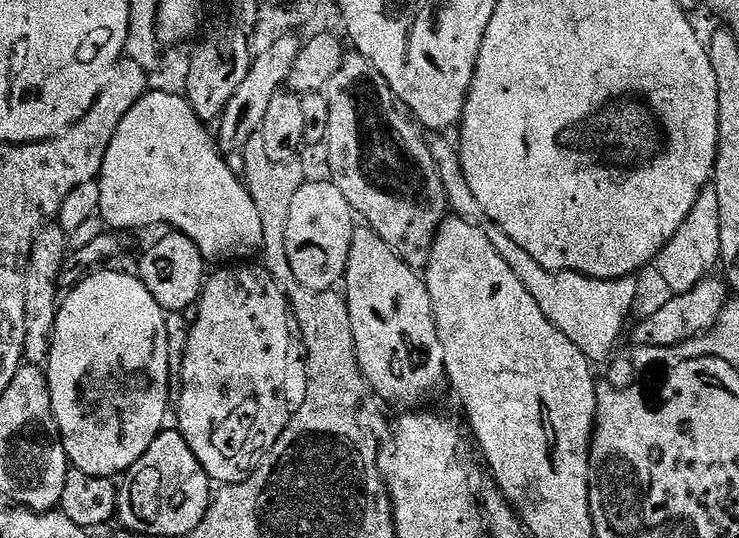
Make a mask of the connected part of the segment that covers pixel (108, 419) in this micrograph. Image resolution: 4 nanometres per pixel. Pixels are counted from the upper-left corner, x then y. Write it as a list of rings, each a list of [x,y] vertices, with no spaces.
[[[96,270],[91,274],[85,275],[84,279],[59,301],[56,310],[56,325],[53,326],[52,341],[49,346],[49,356],[46,365],[52,413],[60,431],[60,443],[63,444],[68,455],[69,465],[77,472],[85,472],[97,478],[116,475],[116,477],[119,477],[127,472],[128,469],[134,466],[134,462],[138,462],[138,458],[142,458],[142,454],[146,454],[150,442],[154,442],[156,435],[165,431],[166,424],[164,424],[164,419],[167,416],[169,419],[170,416],[168,367],[172,364],[172,352],[168,349],[169,317],[164,309],[158,306],[158,302],[154,302],[150,290],[146,290],[146,286],[135,275],[127,276],[124,272],[102,271]]]

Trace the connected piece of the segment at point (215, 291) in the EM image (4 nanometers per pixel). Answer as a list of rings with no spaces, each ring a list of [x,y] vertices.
[[[224,266],[221,272],[207,277],[204,290],[200,293],[195,305],[196,321],[188,332],[188,341],[184,344],[184,365],[180,368],[180,401],[174,404],[174,420],[178,423],[178,431],[184,435],[190,450],[194,450],[194,458],[206,470],[208,479],[221,485],[243,482],[260,467],[261,460],[268,455],[268,451],[278,442],[278,438],[286,429],[289,422],[296,417],[302,402],[306,402],[306,362],[304,361],[304,336],[300,332],[300,324],[296,321],[296,313],[290,303],[289,293],[284,293],[276,285],[277,277],[273,273],[252,266]]]

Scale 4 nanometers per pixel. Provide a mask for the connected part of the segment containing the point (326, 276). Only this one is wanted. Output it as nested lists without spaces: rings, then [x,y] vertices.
[[[331,179],[316,180],[313,184],[301,183],[298,194],[290,202],[290,214],[286,224],[286,258],[288,259],[288,272],[298,283],[303,291],[308,294],[328,294],[332,288],[341,283],[344,271],[348,268],[348,255],[352,245],[354,231],[354,213],[346,198],[342,198],[342,190],[333,184]]]

